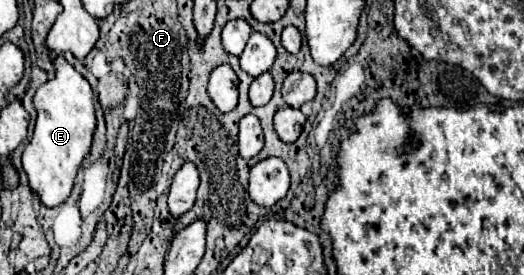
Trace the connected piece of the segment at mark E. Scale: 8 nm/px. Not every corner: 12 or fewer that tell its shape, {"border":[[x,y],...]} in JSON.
{"border":[[61,56],[33,96],[23,150],[47,208],[69,198],[97,128],[89,82]]}

